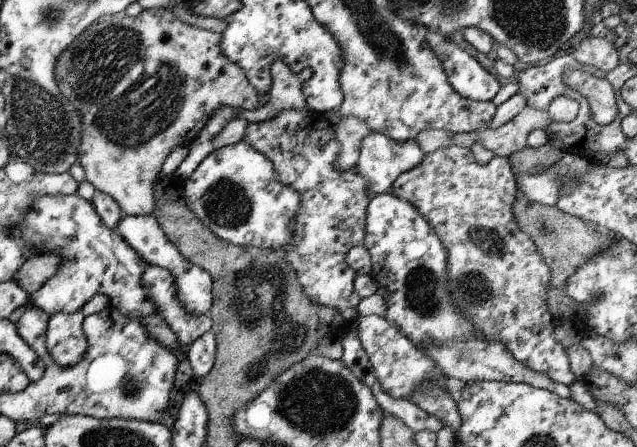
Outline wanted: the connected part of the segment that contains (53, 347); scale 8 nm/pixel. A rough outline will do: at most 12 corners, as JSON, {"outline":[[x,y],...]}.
{"outline":[[95,295],[74,313],[50,315],[45,347],[59,366],[73,367],[88,350],[82,328],[110,306]]}

